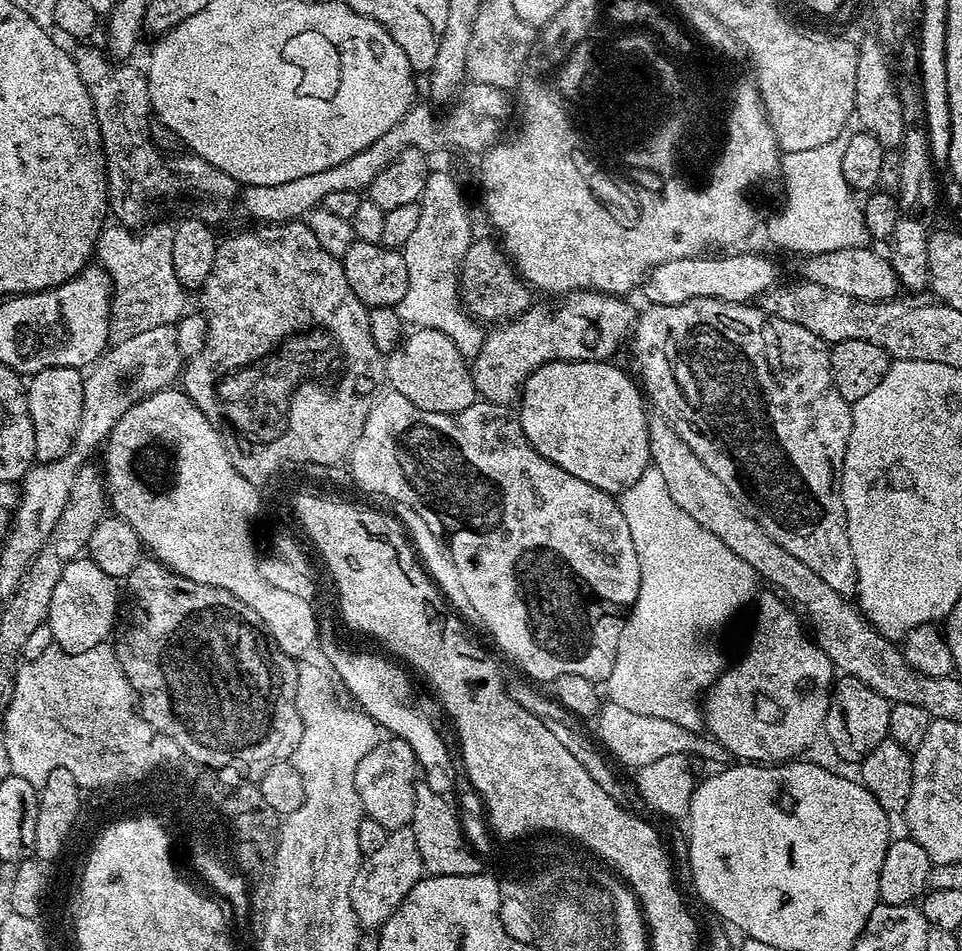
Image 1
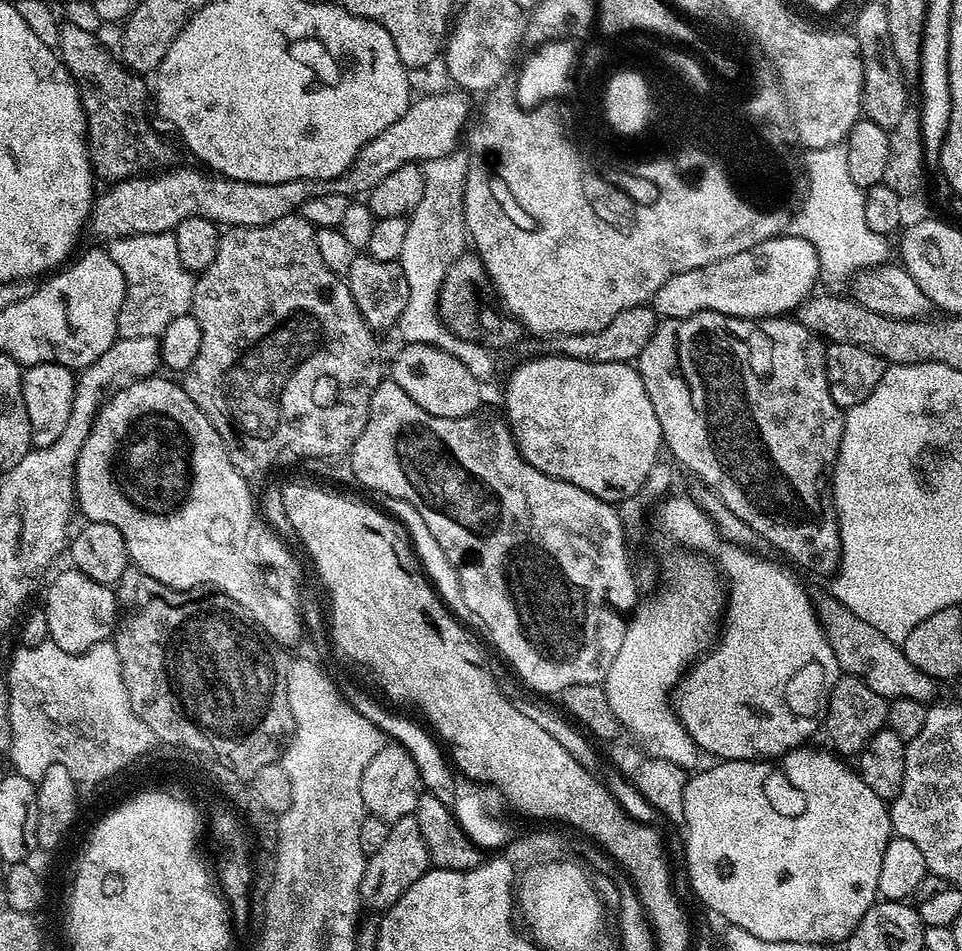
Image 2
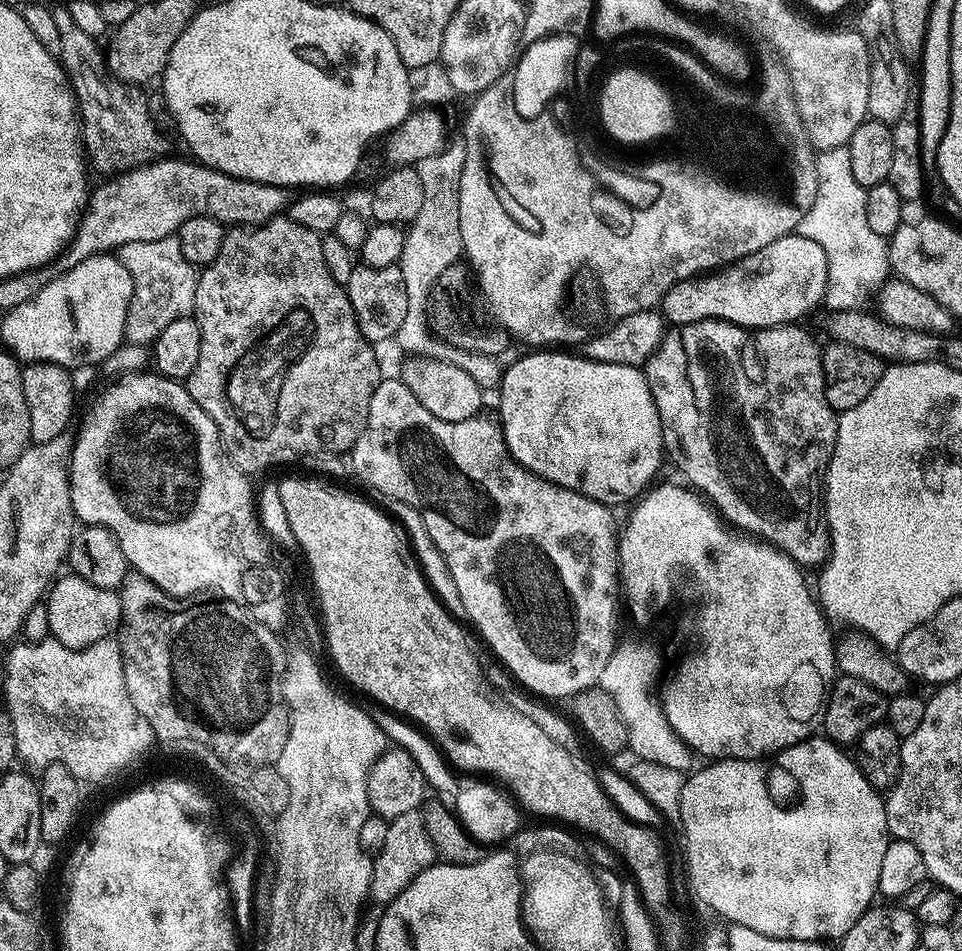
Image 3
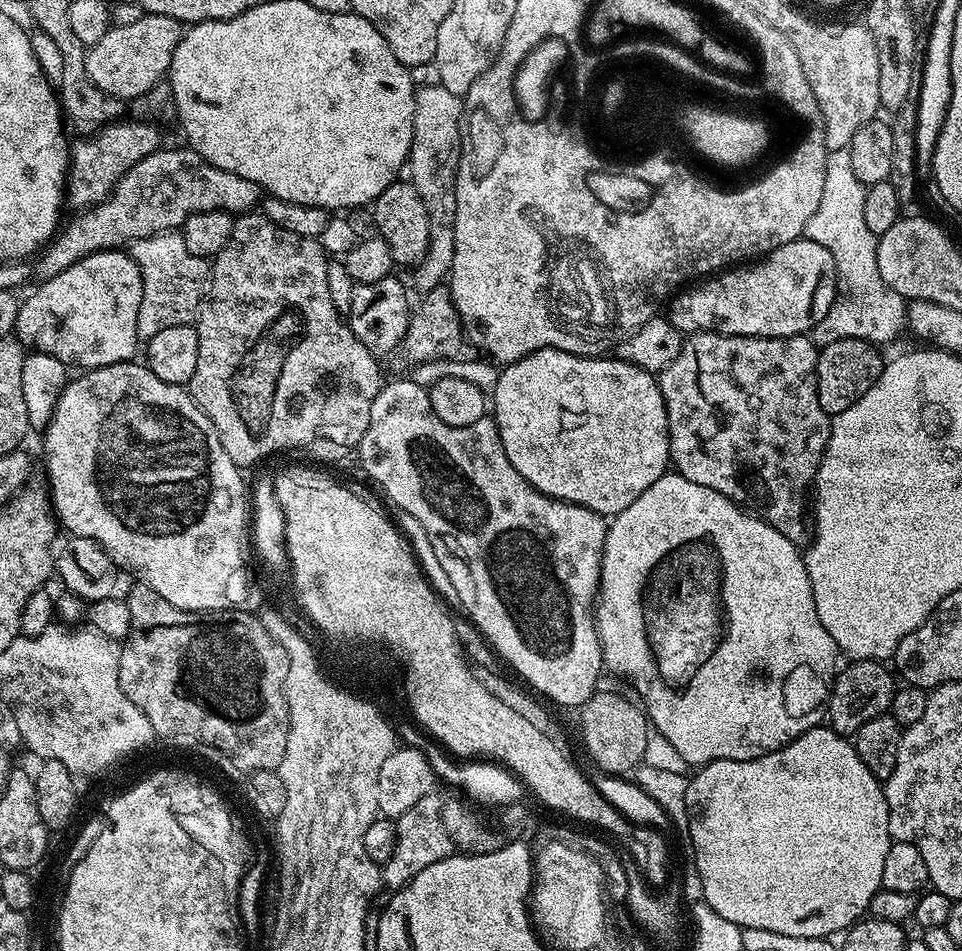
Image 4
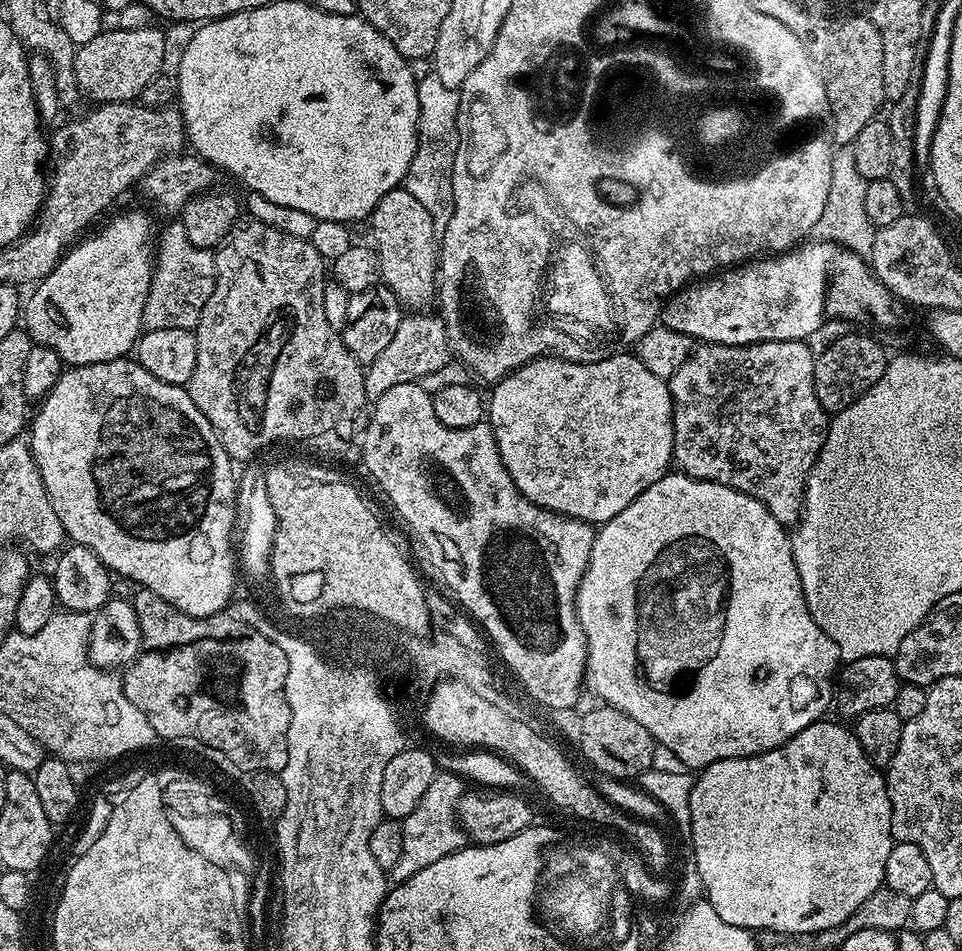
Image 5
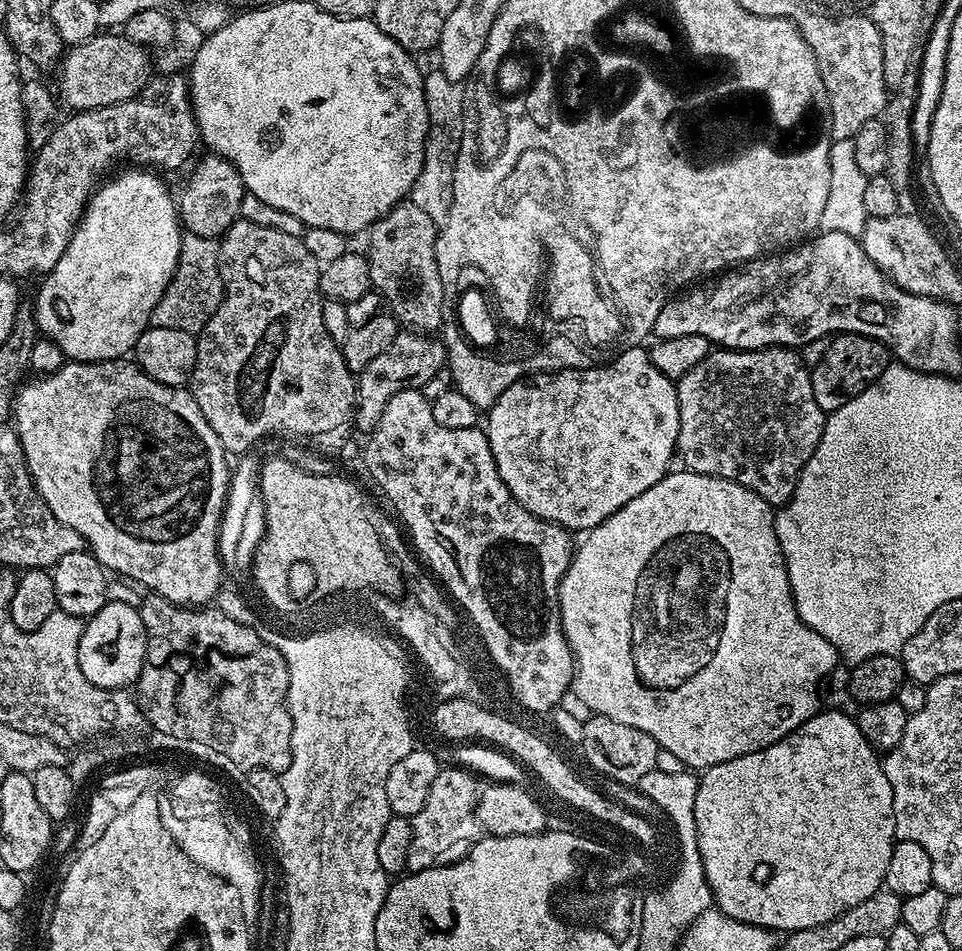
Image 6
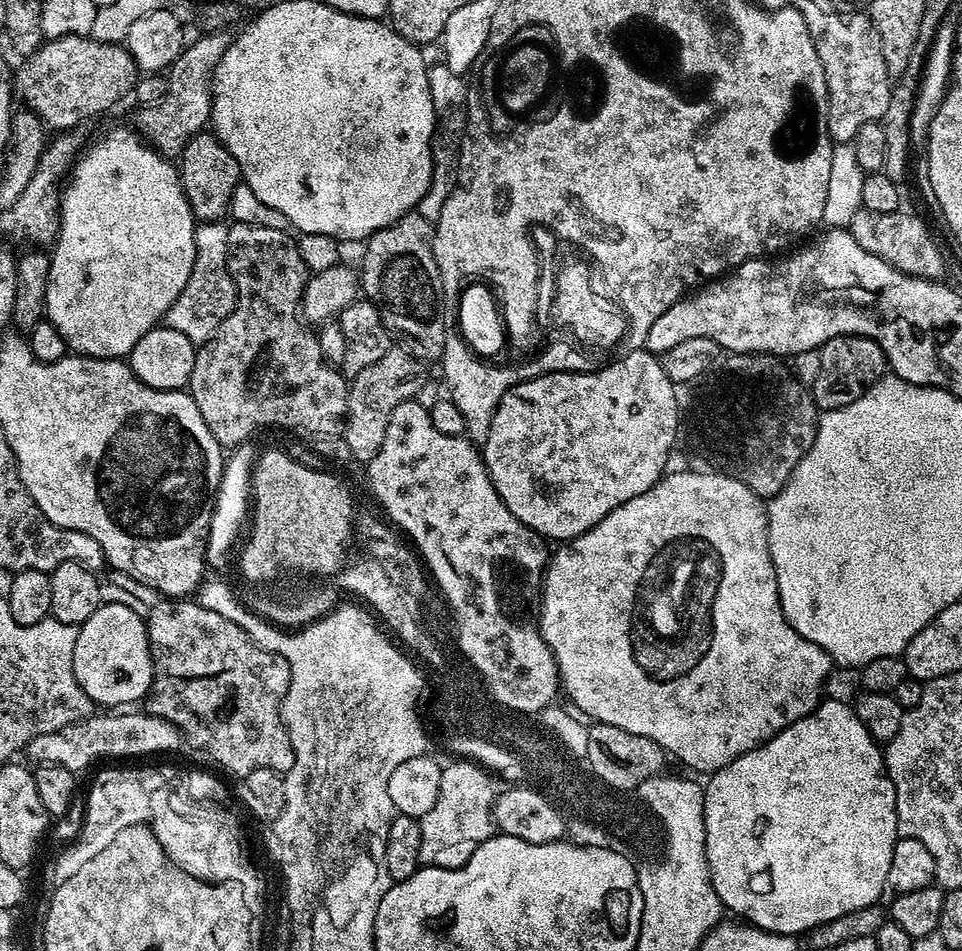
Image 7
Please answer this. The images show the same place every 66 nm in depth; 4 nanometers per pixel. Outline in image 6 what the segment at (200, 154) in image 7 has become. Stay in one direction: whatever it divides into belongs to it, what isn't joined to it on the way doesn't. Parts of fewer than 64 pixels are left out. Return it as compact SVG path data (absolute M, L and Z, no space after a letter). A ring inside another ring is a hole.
M204 154L198 160L195 161L196 169L188 176L184 193L178 196L180 223L187 235L216 240L235 220L241 219L240 207L246 189L238 170L226 158Z

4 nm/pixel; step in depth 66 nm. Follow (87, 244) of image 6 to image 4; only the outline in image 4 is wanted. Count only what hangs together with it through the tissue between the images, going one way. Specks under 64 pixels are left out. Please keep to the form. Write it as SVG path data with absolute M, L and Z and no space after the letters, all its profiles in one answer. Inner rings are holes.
M124 250L94 252L74 262L70 270L62 270L54 278L43 281L16 310L14 335L29 349L45 352L58 358L63 364L77 369L105 368L111 364L131 361L136 352L138 337L138 306L142 306L142 274L131 255Z

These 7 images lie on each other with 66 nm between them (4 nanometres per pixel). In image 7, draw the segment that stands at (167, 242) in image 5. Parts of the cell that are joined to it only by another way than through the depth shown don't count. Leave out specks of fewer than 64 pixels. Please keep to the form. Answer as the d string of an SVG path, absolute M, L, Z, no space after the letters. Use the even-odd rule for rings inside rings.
M200 222L196 226L196 257L190 278L170 306L167 327L186 334L193 344L202 346L222 326L222 322L236 309L236 287L228 269L228 230L224 222Z

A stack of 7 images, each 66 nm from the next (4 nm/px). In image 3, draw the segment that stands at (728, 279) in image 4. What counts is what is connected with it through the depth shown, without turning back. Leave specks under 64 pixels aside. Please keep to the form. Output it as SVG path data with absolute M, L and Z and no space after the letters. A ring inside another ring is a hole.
M799 234L783 236L734 264L678 282L664 296L662 315L672 326L725 320L749 330L783 328L803 321L803 316L823 305L827 281L828 263L822 246Z

